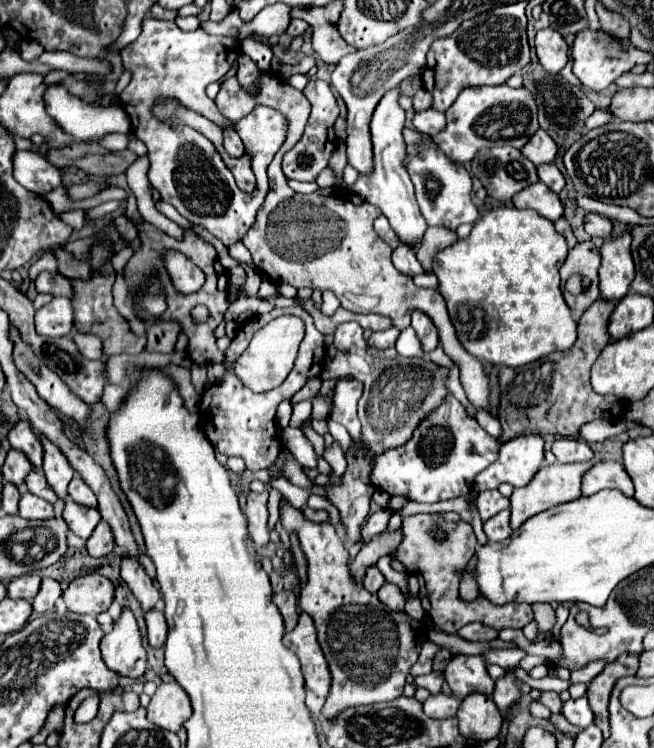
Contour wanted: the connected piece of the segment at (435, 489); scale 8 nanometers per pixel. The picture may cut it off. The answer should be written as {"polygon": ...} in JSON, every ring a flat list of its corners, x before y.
{"polygon":[[449,394,443,404,431,414,431,418,423,420,421,426,413,432,413,440,407,442,401,448,389,450,385,456,377,456,373,462,373,472,371,472,371,482,387,492,389,496,407,496,409,500,415,502,443,502,443,500,453,500,459,496,469,494,473,488,473,478,485,470,489,464,497,460,499,452,499,442,491,438,475,420,467,418,465,408]]}

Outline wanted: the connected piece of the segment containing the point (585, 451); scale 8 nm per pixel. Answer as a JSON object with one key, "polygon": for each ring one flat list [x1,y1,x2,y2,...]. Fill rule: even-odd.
{"polygon":[[559,438,553,442,553,454,557,462,587,462,593,458,593,450,585,440,575,438]]}

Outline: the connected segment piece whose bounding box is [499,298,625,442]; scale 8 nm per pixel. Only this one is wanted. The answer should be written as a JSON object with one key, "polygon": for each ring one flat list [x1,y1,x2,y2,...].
{"polygon":[[599,298,597,302,593,302,591,308,585,310,583,316,579,318,579,322,577,322,577,342,575,342,567,352,557,352,555,356,541,358,541,360,537,360,537,362,533,362,533,364,527,364,527,366,523,366,523,368,505,368,505,366,499,368,499,384,501,384,499,422,501,422,501,426,503,426,503,440,499,440,499,442,511,440,511,438,521,436,521,434,531,434,531,432,535,432,535,434,547,434,547,432,549,432,549,434,561,434,561,436,577,436,577,434,579,434,579,428,581,428,585,422,591,422,591,420,597,420,597,418,607,418,607,420,613,420,613,418,621,420,621,418,623,418,623,414,625,414,625,402,619,400,617,396,601,396,601,394,595,394,593,388,591,388,591,382,589,382,589,370,591,370,595,358,599,356,599,352,609,344,609,338,611,338,609,332,607,332,607,320,609,320,609,314,613,312,613,308,615,308,615,304,607,304,607,300,603,300,603,298]]}

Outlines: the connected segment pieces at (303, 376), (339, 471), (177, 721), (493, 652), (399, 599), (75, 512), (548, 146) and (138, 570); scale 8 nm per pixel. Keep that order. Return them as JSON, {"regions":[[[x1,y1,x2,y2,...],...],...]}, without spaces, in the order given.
{"regions":[[[275,307,271,312,261,315,260,319,267,324,279,316,294,314,305,322,305,338,301,342,295,368,291,370,291,374,287,376,287,380,281,386,277,386,265,394,255,394,247,386,243,386,243,382,233,374,233,368,227,366,221,382,209,386,201,394,199,416,201,416,203,430,209,438,209,442,225,456,241,456,249,470,269,468,273,464,273,460,277,458,277,454,281,452,281,446,283,446,281,438,279,438,281,430,277,430,277,422,275,422,275,410,277,410,279,402,291,400,291,396,295,392,299,392,307,380,317,378,323,372,323,362,325,362,323,334,317,332,317,328,313,326,313,318,303,308]],[[333,442,329,448,325,448,325,452,323,452,323,458,325,458,325,460,331,464,331,468,333,468,333,474,335,474,337,478,339,478,339,476,343,476,347,462,345,462,343,448,339,446,339,442]],[[177,682,161,684,147,706,147,720,163,730,177,732,191,716,191,702]],[[517,646,507,649,492,648,482,654,488,664,497,664,505,669,515,668,526,656,526,652]],[[383,584,383,588,379,588,379,592,377,592,377,596,379,596,379,600,385,604,385,606,389,606,391,610,403,610,403,606,405,606,405,594,401,592,401,588,399,586,395,586,395,584]],[[73,500,65,502,63,518,69,524,69,530,83,540,87,540,91,536,91,532,95,530,95,526,101,522,97,508,87,508,87,506,75,504]],[[537,130,535,136,531,136,531,140,521,148,521,152,523,156,527,156,527,160,539,166,545,162,553,162,557,154,557,144,551,140,551,136,545,130]],[[123,556,121,578,127,582,127,586,131,588,135,598,141,602,145,612,155,606,155,602,159,600,161,594,153,586,153,580,147,576,147,572,145,572,145,568,141,564,135,564,135,560,127,560,127,556]]]}

